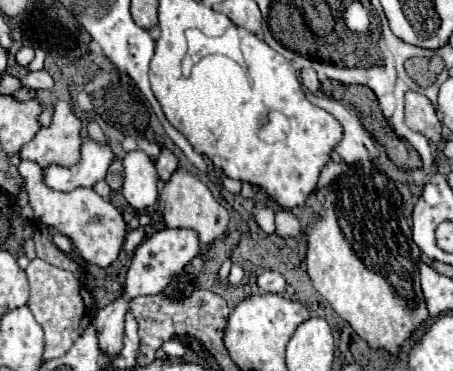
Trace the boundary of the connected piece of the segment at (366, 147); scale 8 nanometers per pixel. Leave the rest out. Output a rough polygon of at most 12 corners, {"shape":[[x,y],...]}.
{"shape":[[304,92],[344,130],[336,152],[344,162],[374,160],[374,140],[348,108],[326,94]]}

